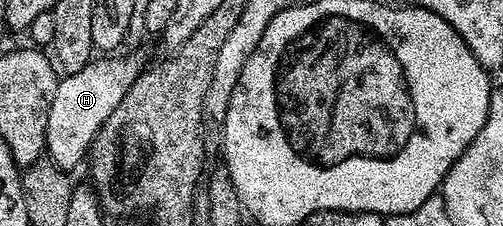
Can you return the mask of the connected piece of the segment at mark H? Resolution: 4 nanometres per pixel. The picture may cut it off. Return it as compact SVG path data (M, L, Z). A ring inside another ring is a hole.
M99 57L85 65L75 75L64 74L53 93L53 105L49 105L49 121L45 151L51 162L62 169L75 167L84 162L91 150L91 142L101 125L117 109L117 105L129 93L133 81L141 73L141 66L135 59Z

